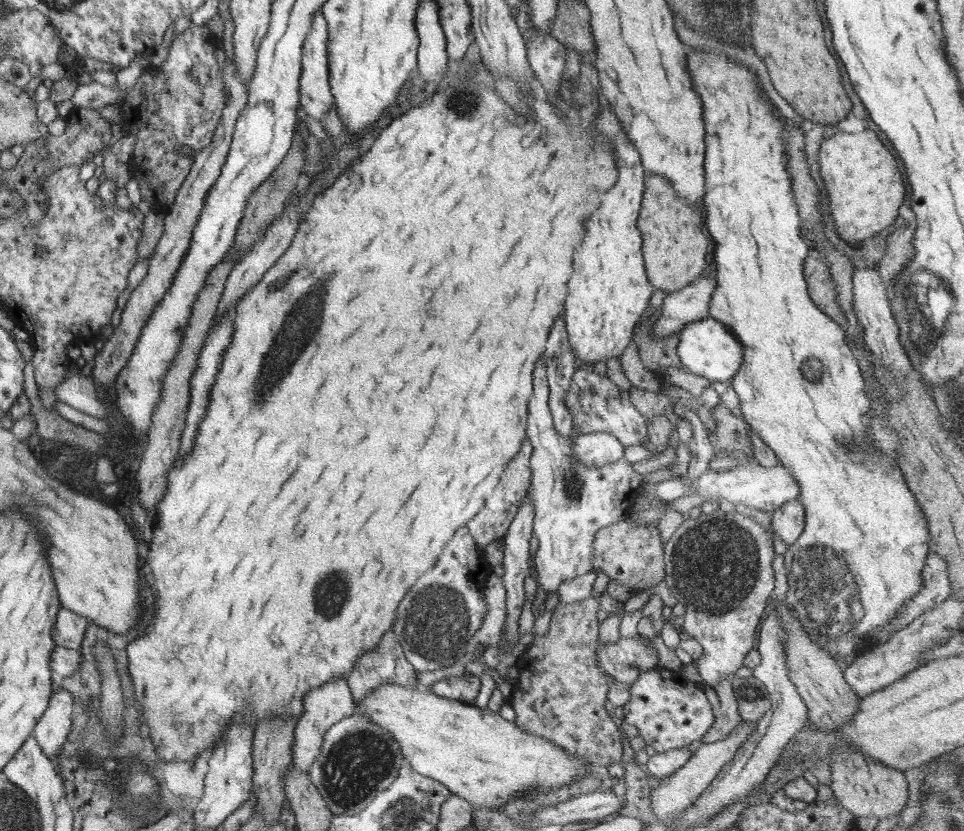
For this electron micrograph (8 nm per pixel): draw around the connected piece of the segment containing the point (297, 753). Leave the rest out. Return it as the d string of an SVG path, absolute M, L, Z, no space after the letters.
M342 676L334 677L313 690L306 692L303 699L304 711L297 718L293 729L293 751L290 764L302 772L308 772L310 765L317 758L319 748L323 743L325 731L338 720L344 719L355 711L349 687Z

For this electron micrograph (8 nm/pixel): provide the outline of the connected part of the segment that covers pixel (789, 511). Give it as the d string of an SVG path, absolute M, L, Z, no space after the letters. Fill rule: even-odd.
M799 498L785 502L770 514L770 528L773 528L773 533L779 536L785 545L793 544L803 532L805 524L805 513Z

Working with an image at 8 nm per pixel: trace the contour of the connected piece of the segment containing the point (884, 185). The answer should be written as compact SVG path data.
M863 130L858 134L845 134L836 132L827 138L819 148L819 176L823 180L827 192L827 206L829 216L833 218L836 234L850 245L866 247L874 235L887 228L895 218L897 210L903 202L903 180L895 156L879 142L875 132Z

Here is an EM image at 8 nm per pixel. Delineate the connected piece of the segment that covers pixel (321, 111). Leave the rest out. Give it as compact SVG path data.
M319 10L311 19L311 29L301 47L298 102L307 116L320 121L332 104L326 58L327 28Z

